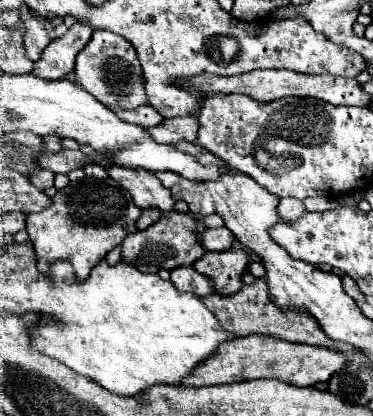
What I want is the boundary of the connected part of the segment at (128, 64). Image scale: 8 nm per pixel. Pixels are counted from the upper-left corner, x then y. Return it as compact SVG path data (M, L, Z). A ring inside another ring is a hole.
M93 31L89 45L85 45L85 49L77 55L75 83L113 109L137 109L141 105L149 105L137 51L127 39L109 31Z

